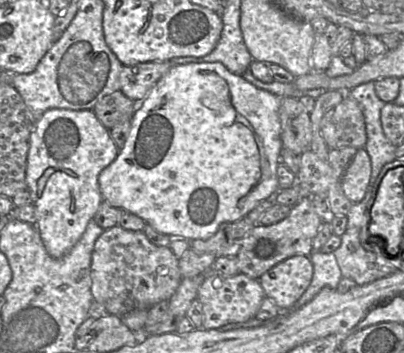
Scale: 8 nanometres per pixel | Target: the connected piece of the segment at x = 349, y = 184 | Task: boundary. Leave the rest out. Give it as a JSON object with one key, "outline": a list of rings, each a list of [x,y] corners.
{"outline":[[[364,148],[358,149],[342,178],[342,189],[352,203],[358,203],[364,198],[371,173],[370,156]]]}

